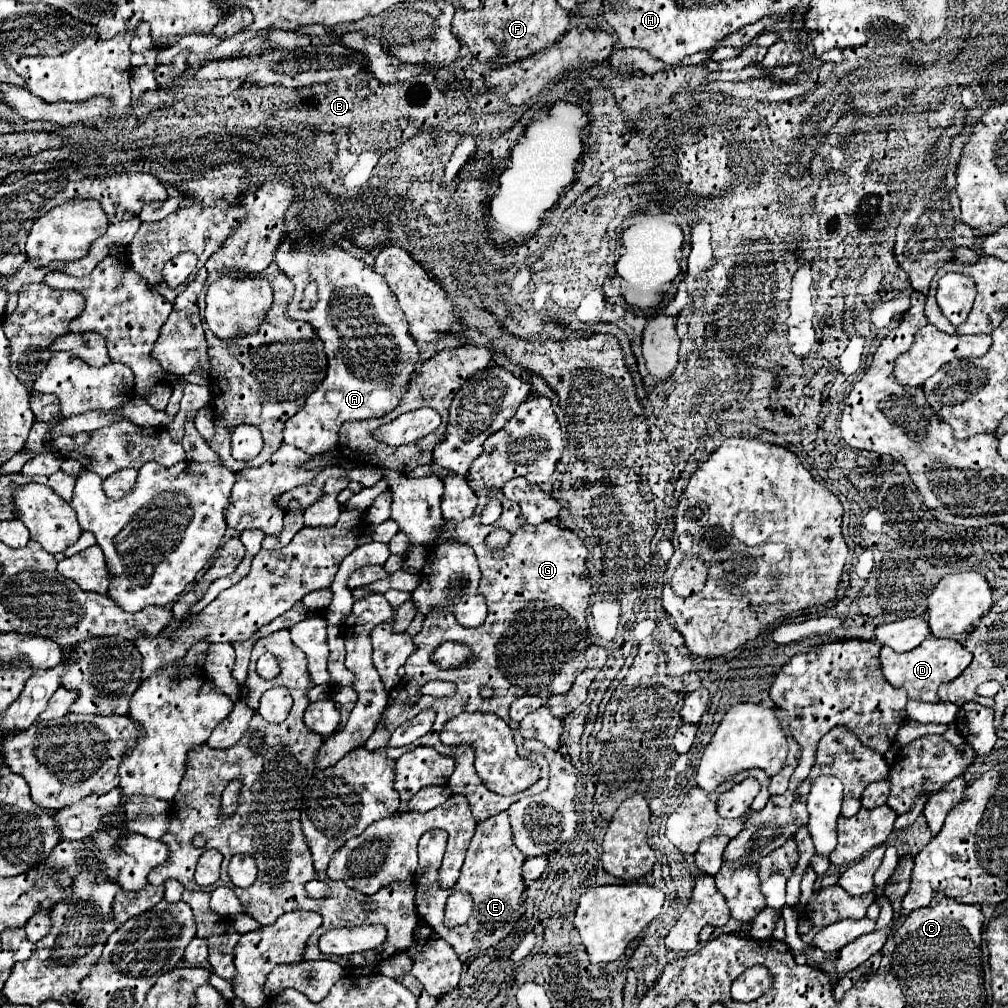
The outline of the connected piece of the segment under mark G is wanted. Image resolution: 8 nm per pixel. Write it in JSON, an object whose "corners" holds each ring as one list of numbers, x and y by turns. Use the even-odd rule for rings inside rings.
{"corners":[[494,488,492,494,490,490,478,490,478,500,480,508,476,514,468,520,462,522,446,522,442,530,440,540,456,538,458,542,466,542,474,548,480,564,480,572,486,578,486,594,482,594,488,602,488,616,482,622,482,626,476,628,464,628,456,622,452,614,444,612,430,612,424,620,424,628,420,634,414,636,414,644,418,650,406,660,406,676,398,684,390,696,388,696,388,706,382,714,380,724,376,726,374,734,370,740,364,744,368,750,376,750,386,746,386,752,390,758,400,758,402,752,398,748,390,748,388,740,392,732,412,720,418,712,422,710,434,710,436,720,432,730,418,738,410,748,414,746,432,746,434,750,442,752,442,742,438,740,438,734,448,720,462,712,476,712,476,710,486,710,496,716,500,716,512,730,514,730,514,742,518,746,520,756,532,756,532,760,538,760,536,754,524,750,522,742,524,738,518,734,518,724,510,720,508,708,518,696,540,696,548,698,554,694,566,694,576,676,586,670,586,656,584,650,588,648,586,636,588,636,588,624,586,624,586,608,588,600,592,596,592,582,590,582,590,572,586,568,588,560,588,550,584,546,584,540,578,538,572,530,562,530,552,522,544,522,542,526,532,526,520,516,520,506,512,500,508,500,502,490],[496,498,502,504,502,516,500,524,484,526,480,522,482,508,488,504,488,500],[494,528,506,528,512,538,510,542,500,548,490,552,486,546,486,536],[446,640,458,640,466,646,472,648,474,660,458,670,440,670,438,666,432,664,430,654,436,650],[430,680,450,680,456,684,456,694,452,698,434,698,434,696,420,696,418,704,404,710,406,698,414,696,412,692,418,692,424,684],[482,686,492,686,494,696,492,698,482,698,480,688],[402,690,410,694,402,694]]}

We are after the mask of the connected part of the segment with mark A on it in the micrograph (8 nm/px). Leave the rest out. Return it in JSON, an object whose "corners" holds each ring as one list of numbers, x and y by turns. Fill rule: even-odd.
{"corners":[[294,246,290,250,278,250,276,260,278,264,282,264,282,268,288,268,288,276,292,276,292,282,296,282,296,292,286,306,286,316,290,320,306,320,308,324,312,324,316,336,324,342,324,350,328,356,328,374,324,382,316,388,316,392,310,394,304,408,298,410,290,418,290,422,286,422,284,442,304,450,310,456,324,454,336,448,338,430,344,422,382,418,384,414,392,412,400,404,406,386,410,384,410,378,416,372,420,350,416,346,414,336,410,334,406,316,402,314,394,294,386,286,386,280,380,274,376,274,366,262,354,258,348,250,342,250,338,246,328,246,328,248,320,248,318,252,306,252],[308,280,318,280,320,300,312,310,300,310,298,304,302,300,302,292]]}

